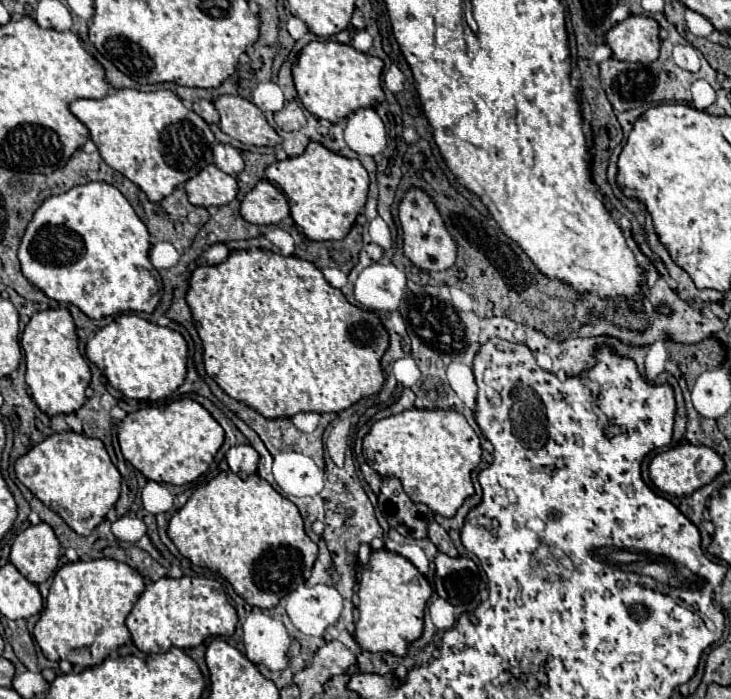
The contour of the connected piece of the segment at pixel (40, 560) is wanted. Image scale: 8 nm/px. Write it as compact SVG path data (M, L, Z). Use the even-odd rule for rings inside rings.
M47 523L27 527L15 537L11 547L11 563L35 585L47 581L55 573L59 557L59 539Z

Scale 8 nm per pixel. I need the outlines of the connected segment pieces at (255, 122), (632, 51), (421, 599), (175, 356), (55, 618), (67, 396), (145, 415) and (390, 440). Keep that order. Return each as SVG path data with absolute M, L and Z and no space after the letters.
M223 95L213 101L221 115L221 131L245 145L275 147L283 139L267 123L263 111L243 97Z
M631 15L607 33L607 45L619 61L653 63L659 57L659 23L649 15Z
M387 549L373 551L359 575L359 621L355 625L355 641L369 653L405 657L407 647L423 633L423 615L431 593L427 579L405 557L391 555Z
M123 313L107 327L99 329L95 337L89 339L85 353L109 383L131 399L167 399L179 385L183 385L187 373L187 341L183 335L169 327L149 323L133 313Z
M115 559L67 563L53 577L45 609L33 631L35 641L51 661L65 659L73 665L95 667L129 639L125 619L143 589L143 577Z
M65 307L35 313L23 331L21 347L25 351L25 363L27 363L25 379L33 393L35 403L47 415L75 413L83 405L81 385L89 385L91 369L85 357L79 353L77 345L79 339L77 339L75 323L69 309Z
M177 399L167 405L149 406L129 413L119 425L123 457L147 479L157 483L185 485L203 475L223 445L225 431L211 413L193 399Z
M409 409L381 419L365 435L363 453L367 457L367 463L379 477L397 477L413 503L423 503L441 517L455 517L457 509L465 503L465 499L475 493L471 471L481 463L481 445L473 427L457 411Z

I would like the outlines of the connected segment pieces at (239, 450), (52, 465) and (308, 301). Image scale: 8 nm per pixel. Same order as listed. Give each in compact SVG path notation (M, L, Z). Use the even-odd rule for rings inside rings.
M237 445L227 451L225 459L235 475L239 475L241 479L247 479L249 475L253 475L257 471L259 453L251 445Z
M75 431L55 433L37 443L15 463L17 479L79 535L89 535L119 499L121 475L103 443Z
M245 249L245 251L233 251L227 261L217 263L217 265L203 265L197 267L189 279L191 287L187 293L187 305L191 307L193 321L197 327L197 333L203 341L203 359L205 359L205 373L235 401L245 403L247 407L253 407L257 413L265 415L267 419L289 419L297 413L303 411L315 411L315 413L339 413L349 409L353 403L359 399L365 399L369 395L375 395L381 391L385 383L385 375L381 369L381 357L385 355L389 347L389 333L385 325L381 323L381 317L377 311L365 311L357 305L351 305L345 295L331 287L321 269L317 269L313 263L299 259L295 255L283 257L275 251L265 251L265 249Z

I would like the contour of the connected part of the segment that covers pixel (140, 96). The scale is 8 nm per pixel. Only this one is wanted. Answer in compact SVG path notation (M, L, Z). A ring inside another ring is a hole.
M119 89L103 99L77 99L71 103L71 113L89 129L103 161L137 183L153 203L171 195L177 185L189 181L213 159L211 129L167 89L151 93Z

